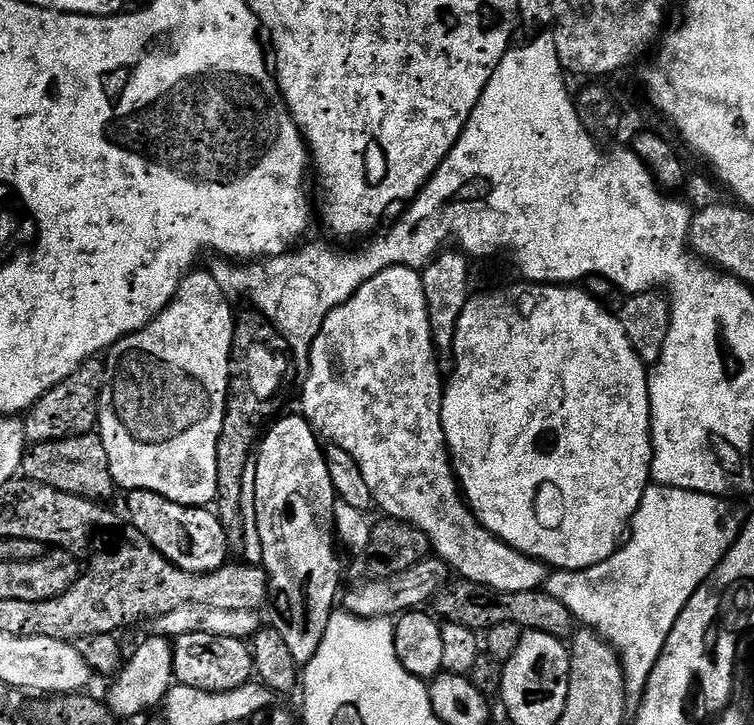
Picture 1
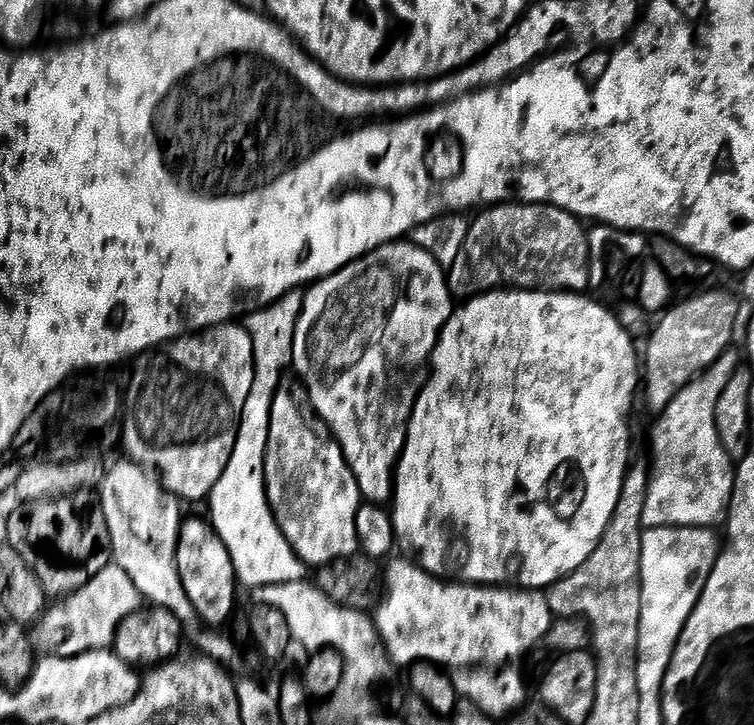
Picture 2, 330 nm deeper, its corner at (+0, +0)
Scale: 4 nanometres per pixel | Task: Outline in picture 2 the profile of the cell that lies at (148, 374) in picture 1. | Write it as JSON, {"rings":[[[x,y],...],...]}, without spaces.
{"rings":[[[229,322],[220,324],[216,328],[205,328],[202,332],[181,336],[179,340],[169,340],[155,351],[143,352],[142,355],[135,357],[132,366],[132,377],[129,378],[128,388],[126,384],[126,391],[123,393],[122,409],[122,429],[124,428],[124,448],[128,451],[127,459],[155,473],[160,483],[181,501],[207,501],[211,497],[218,478],[222,478],[222,470],[226,470],[226,462],[230,462],[230,454],[234,454],[234,442],[238,438],[242,410],[246,406],[246,398],[250,398],[250,386],[254,386],[254,342],[250,338],[247,327],[240,322]]]}

